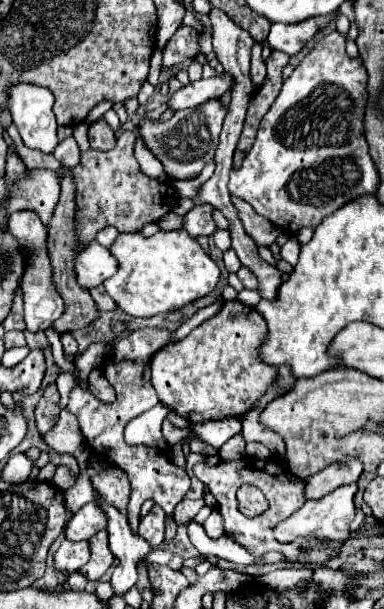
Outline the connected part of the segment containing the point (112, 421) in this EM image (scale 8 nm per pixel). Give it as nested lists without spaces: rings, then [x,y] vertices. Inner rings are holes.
[[[156,326],[156,328],[132,330],[128,334],[128,338],[112,340],[114,354],[104,360],[102,370],[104,370],[104,376],[108,378],[108,382],[116,390],[114,402],[102,404],[101,401],[97,401],[94,395],[79,385],[76,385],[69,394],[68,410],[72,414],[76,414],[76,418],[80,422],[80,430],[82,430],[86,442],[90,444],[90,448],[94,452],[104,454],[104,458],[108,458],[110,462],[120,466],[128,474],[128,478],[132,478],[130,480],[132,494],[130,494],[130,502],[128,502],[128,522],[136,534],[140,521],[140,506],[144,500],[152,498],[156,504],[160,504],[164,508],[164,512],[172,520],[176,504],[190,490],[188,474],[184,470],[176,468],[164,452],[160,452],[156,448],[148,448],[148,446],[128,446],[122,440],[122,432],[124,432],[126,424],[132,418],[144,414],[146,410],[150,410],[158,404],[158,396],[150,382],[150,360],[162,346],[166,346],[172,340],[172,334],[174,334],[174,330]],[[134,494],[140,498],[134,498]]]

